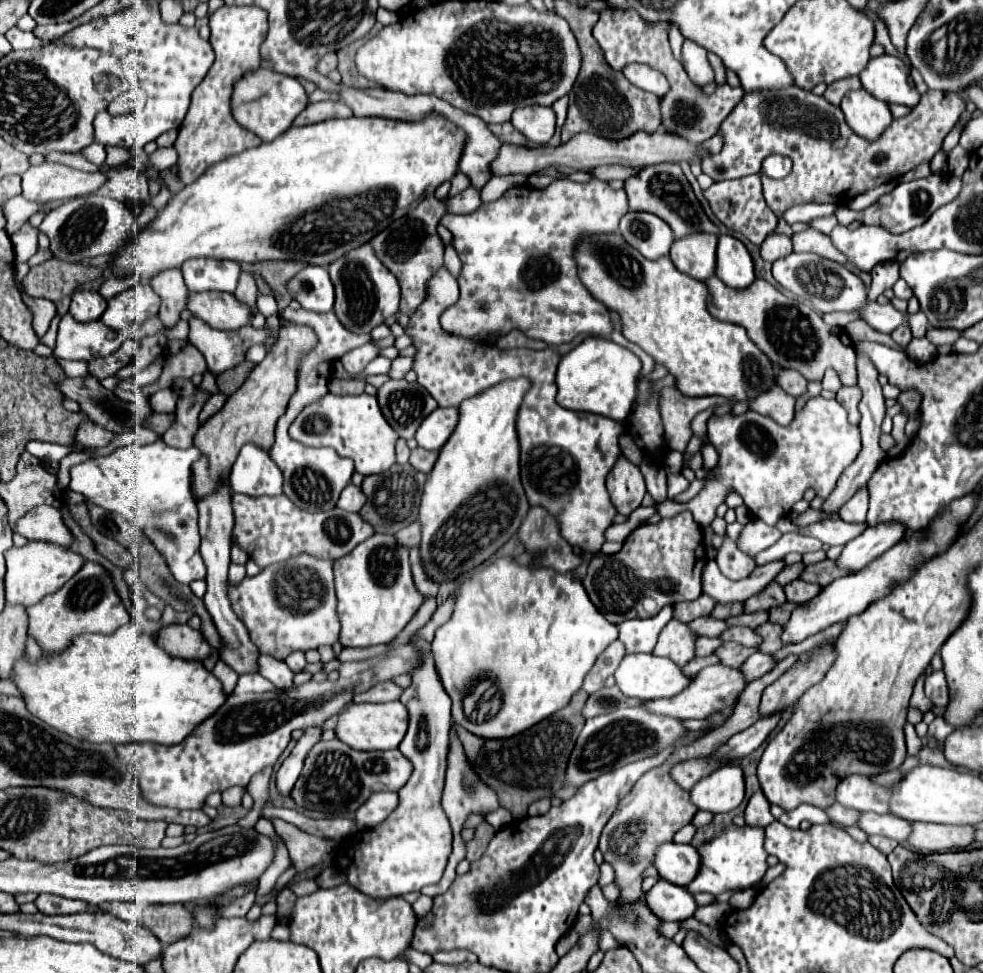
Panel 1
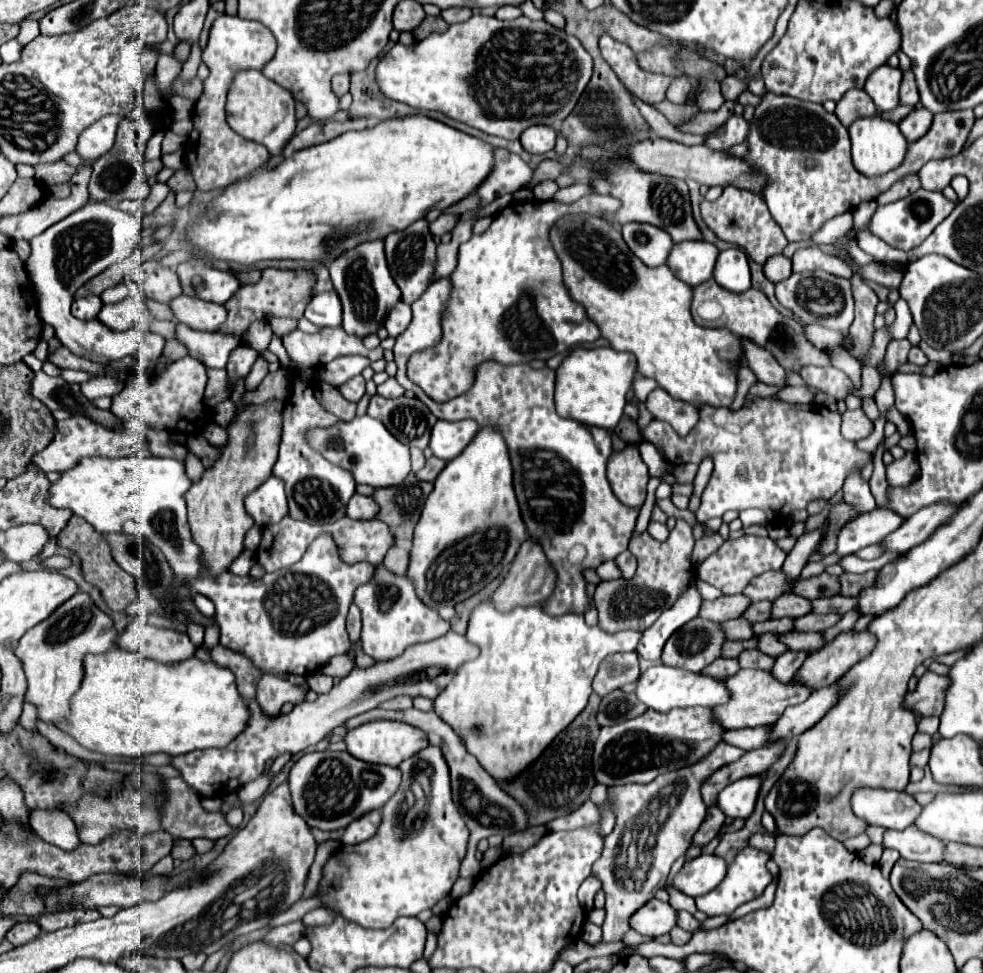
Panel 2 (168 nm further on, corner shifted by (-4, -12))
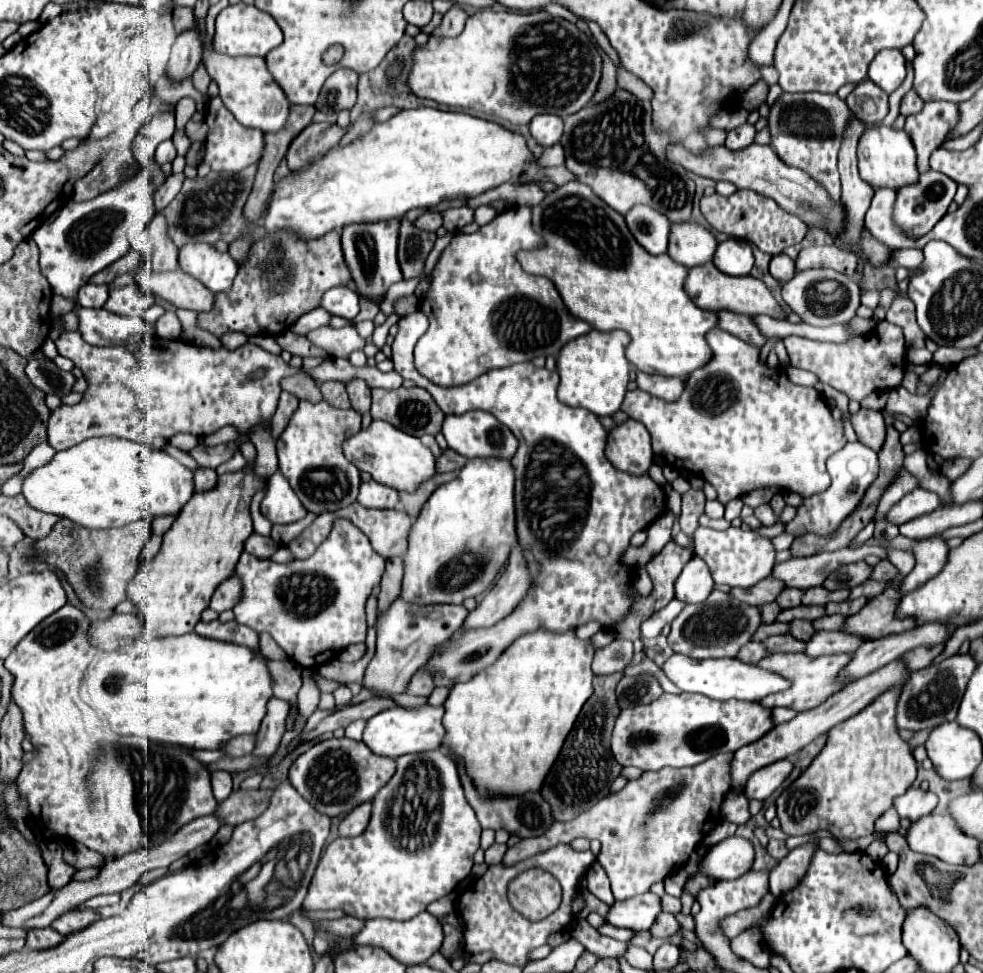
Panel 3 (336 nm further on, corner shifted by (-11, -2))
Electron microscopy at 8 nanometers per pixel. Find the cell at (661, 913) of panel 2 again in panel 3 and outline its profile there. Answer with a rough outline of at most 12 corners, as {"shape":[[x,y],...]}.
{"shape":[[652,892],[616,900],[606,922],[640,932],[652,926],[660,898]]}

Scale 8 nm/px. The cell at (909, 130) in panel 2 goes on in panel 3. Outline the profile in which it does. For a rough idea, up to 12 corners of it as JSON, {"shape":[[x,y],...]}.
{"shape":[[928,102],[906,118],[918,172],[960,120],[952,102]]}

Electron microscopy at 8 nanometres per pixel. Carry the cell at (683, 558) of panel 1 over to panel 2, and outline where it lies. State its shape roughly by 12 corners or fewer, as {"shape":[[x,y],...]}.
{"shape":[[691,526],[633,536],[631,580],[599,582],[599,628],[647,630],[695,580]]}

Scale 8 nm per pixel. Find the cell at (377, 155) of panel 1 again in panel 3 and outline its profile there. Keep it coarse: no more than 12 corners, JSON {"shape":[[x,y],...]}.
{"shape":[[402,110],[272,192],[320,238],[516,182],[526,138]]}

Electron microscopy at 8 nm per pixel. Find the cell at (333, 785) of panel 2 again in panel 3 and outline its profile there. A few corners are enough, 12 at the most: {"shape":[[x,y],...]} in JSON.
{"shape":[[330,738],[290,766],[290,784],[318,812],[370,802],[396,760]]}

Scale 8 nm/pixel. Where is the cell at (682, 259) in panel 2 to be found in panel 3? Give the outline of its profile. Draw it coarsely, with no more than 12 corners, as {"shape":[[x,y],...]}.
{"shape":[[700,224],[670,226],[668,254],[694,268],[710,262],[716,238]]}

